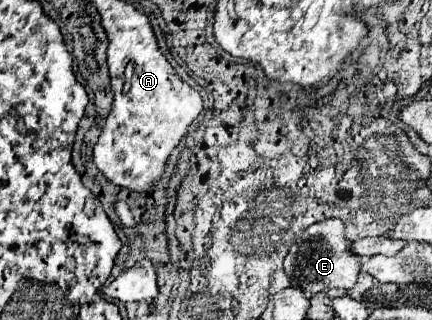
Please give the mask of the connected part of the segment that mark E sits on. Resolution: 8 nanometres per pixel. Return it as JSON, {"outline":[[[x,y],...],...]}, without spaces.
{"outline":[[[324,219],[302,231],[284,259],[284,271],[290,277],[292,285],[296,287],[298,279],[300,289],[308,295],[314,295],[330,287],[352,289],[360,273],[360,263],[358,257],[352,255],[352,251],[348,251],[348,241],[344,237],[344,223],[340,219]]]}

